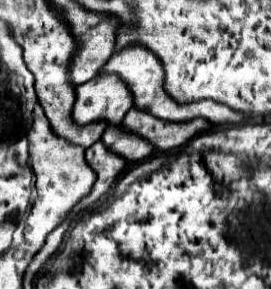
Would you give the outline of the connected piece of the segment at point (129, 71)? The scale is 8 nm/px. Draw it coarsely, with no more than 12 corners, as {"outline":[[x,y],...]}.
{"outline":[[143,46],[113,54],[101,76],[119,76],[133,108],[165,122],[213,126],[247,118],[219,102],[175,104],[163,66]]}

